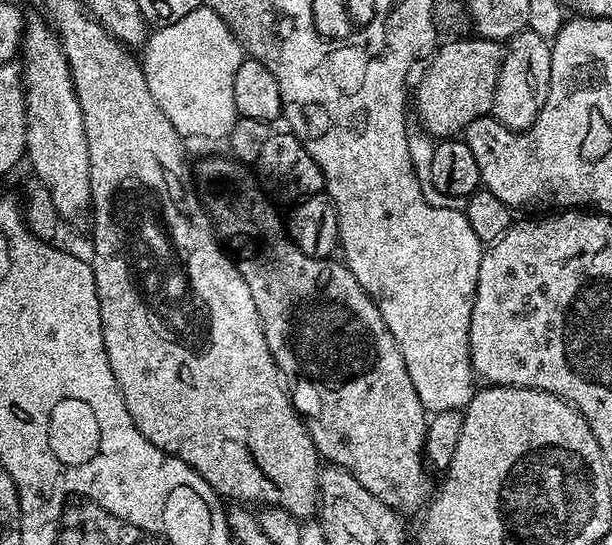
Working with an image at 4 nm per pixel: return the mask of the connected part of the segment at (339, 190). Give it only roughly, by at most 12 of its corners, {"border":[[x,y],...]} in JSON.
{"border":[[335,158],[346,269],[424,411],[477,389],[484,243],[403,158]]}

